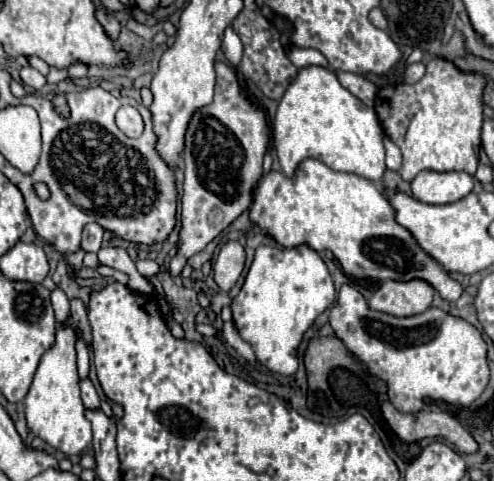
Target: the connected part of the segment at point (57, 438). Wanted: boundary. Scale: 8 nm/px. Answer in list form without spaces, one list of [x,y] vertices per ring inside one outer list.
[[[57,323],[55,343],[43,353],[31,389],[25,397],[25,415],[29,429],[65,455],[79,455],[91,443],[91,423],[85,417],[85,407],[79,397],[75,341],[75,329],[71,325]]]

